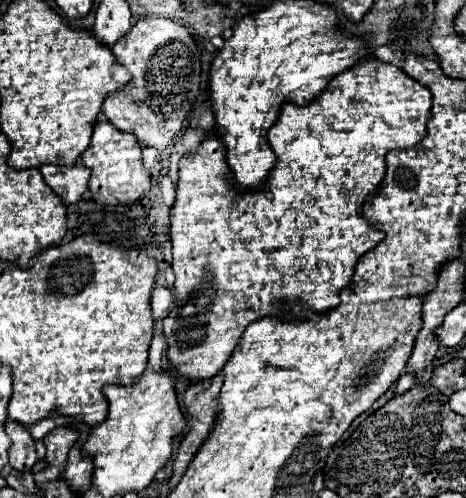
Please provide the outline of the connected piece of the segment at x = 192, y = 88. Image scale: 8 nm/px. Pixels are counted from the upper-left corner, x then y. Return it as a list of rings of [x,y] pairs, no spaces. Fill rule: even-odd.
[[[144,18],[144,20],[138,20],[130,28],[130,32],[124,34],[112,46],[112,54],[116,58],[116,62],[122,64],[132,74],[132,80],[124,88],[120,88],[118,92],[114,92],[112,96],[108,96],[104,100],[102,114],[106,116],[108,122],[112,122],[112,126],[116,130],[134,134],[136,140],[140,142],[140,146],[152,146],[158,152],[164,152],[172,142],[182,138],[184,120],[190,114],[190,110],[196,102],[198,90],[200,90],[200,50],[196,46],[196,42],[184,30],[184,26],[180,26],[168,18]]]

